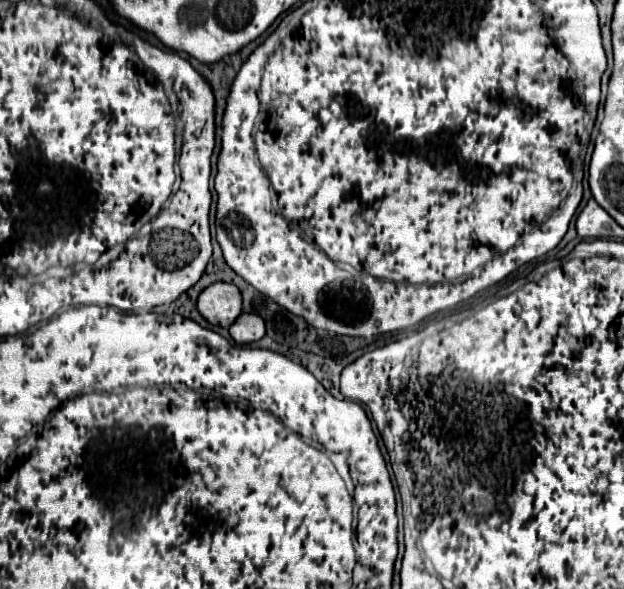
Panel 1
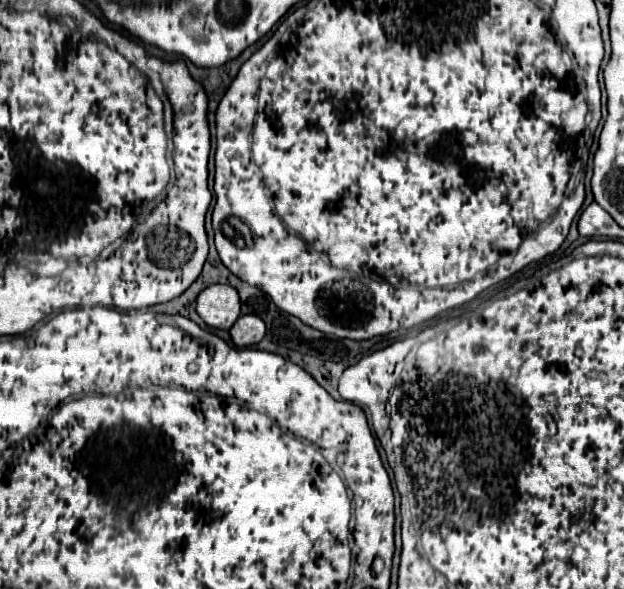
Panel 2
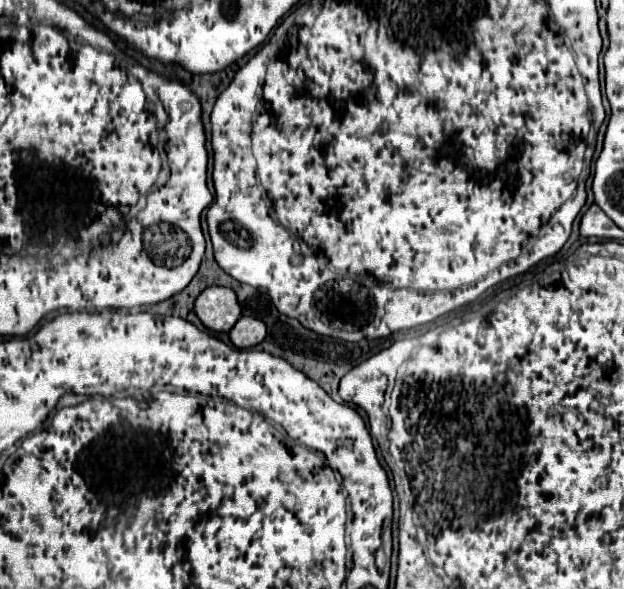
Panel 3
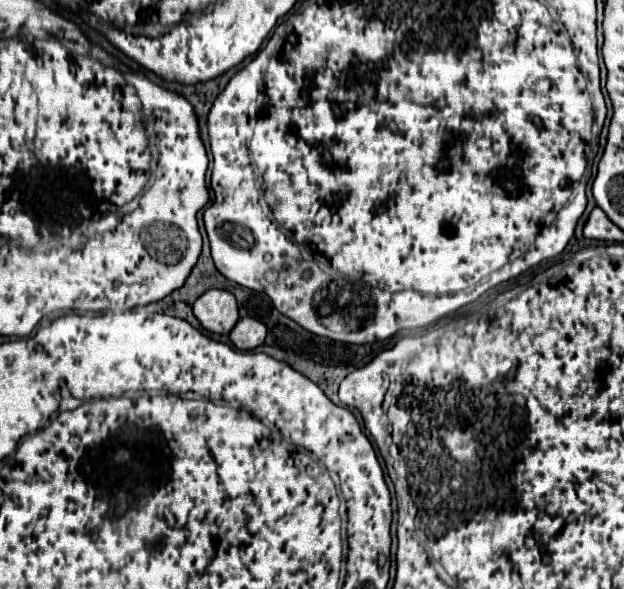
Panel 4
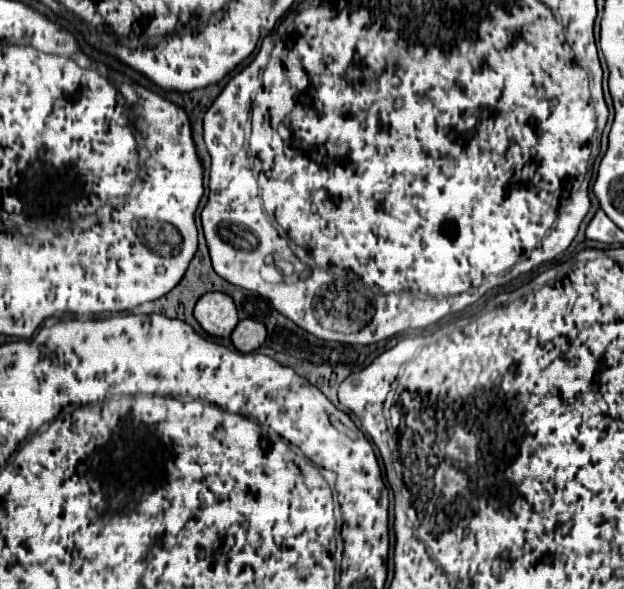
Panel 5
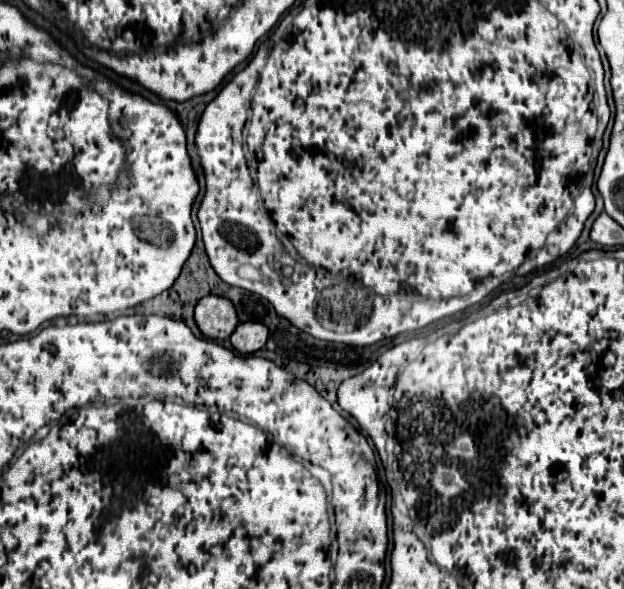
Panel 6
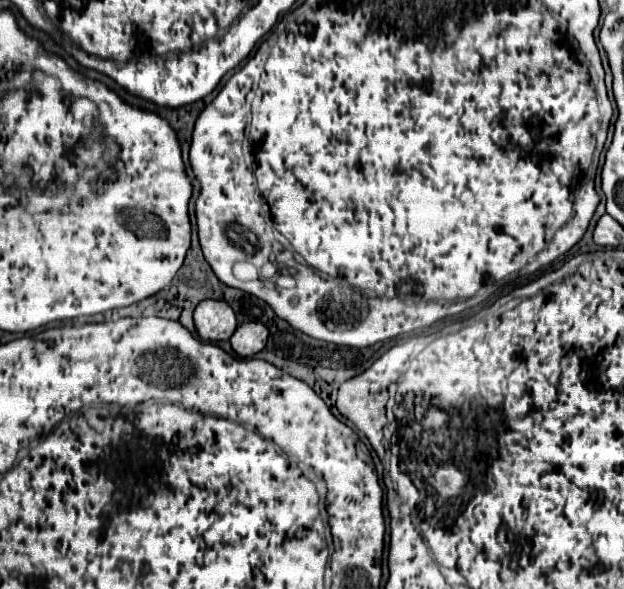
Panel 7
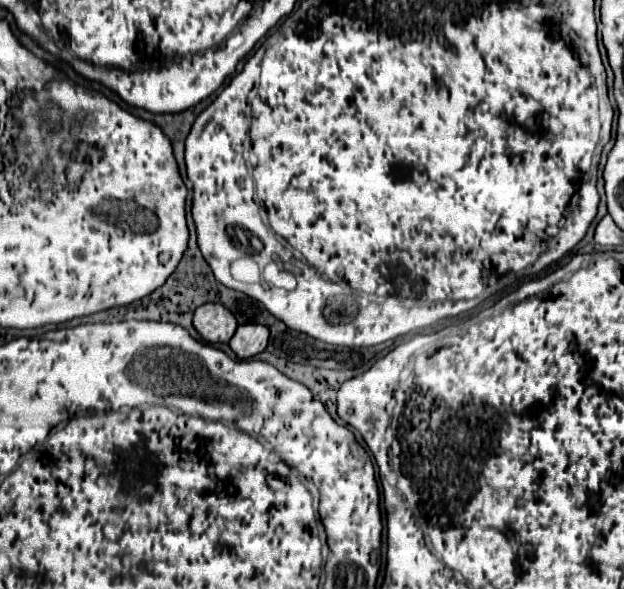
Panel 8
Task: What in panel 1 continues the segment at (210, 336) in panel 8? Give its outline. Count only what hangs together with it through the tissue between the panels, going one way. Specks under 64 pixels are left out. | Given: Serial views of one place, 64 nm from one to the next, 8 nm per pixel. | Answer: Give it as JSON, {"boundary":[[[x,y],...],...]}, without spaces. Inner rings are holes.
{"boundary":[[[216,282],[198,296],[198,312],[212,324],[228,328],[242,312],[242,296],[234,284]]]}

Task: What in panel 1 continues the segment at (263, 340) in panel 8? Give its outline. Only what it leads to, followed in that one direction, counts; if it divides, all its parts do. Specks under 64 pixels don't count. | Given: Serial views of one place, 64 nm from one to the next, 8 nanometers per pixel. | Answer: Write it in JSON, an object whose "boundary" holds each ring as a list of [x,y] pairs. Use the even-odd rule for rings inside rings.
{"boundary":[[[240,314],[230,326],[230,336],[236,344],[252,344],[264,336],[264,320],[258,314]]]}

